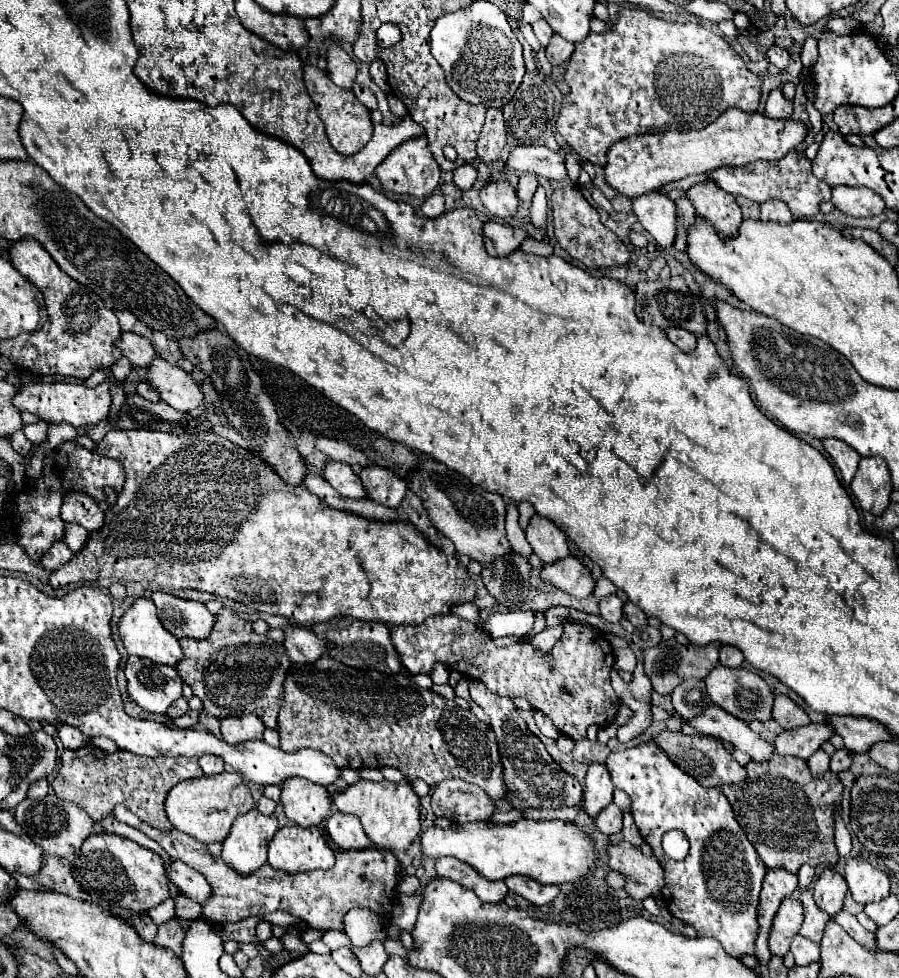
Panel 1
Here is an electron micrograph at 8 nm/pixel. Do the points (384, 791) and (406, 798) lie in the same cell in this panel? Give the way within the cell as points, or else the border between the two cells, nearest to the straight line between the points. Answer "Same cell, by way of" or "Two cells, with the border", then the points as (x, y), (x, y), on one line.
Same cell, by way of (397, 806)

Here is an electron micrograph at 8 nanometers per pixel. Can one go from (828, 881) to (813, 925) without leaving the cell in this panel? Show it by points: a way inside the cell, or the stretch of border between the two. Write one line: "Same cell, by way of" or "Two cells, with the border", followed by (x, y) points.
Two cells, with the border (812, 887), (814, 901), (816, 901), (816, 905), (818, 905), (819, 908), (822, 908), (826, 913), (828, 913), (828, 915), (831, 915), (831, 918)

